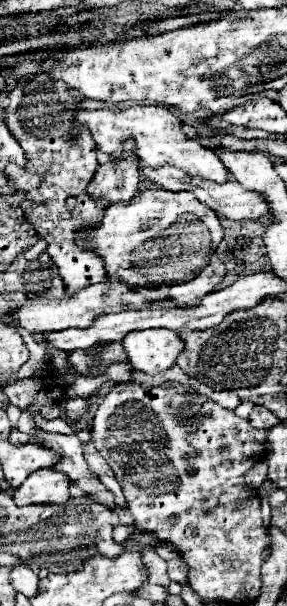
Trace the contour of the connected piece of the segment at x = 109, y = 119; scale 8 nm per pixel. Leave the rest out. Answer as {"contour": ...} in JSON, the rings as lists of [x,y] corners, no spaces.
{"contour":[[[133,106],[127,110],[79,110],[75,116],[75,122],[81,126],[87,126],[97,142],[97,148],[113,158],[119,158],[123,148],[121,142],[125,138],[137,140],[137,156],[139,160],[149,166],[175,166],[183,170],[185,174],[203,178],[203,180],[215,180],[219,184],[227,182],[227,168],[219,160],[215,150],[207,150],[197,138],[189,138],[183,132],[183,124],[173,120],[175,112],[171,106]]]}

